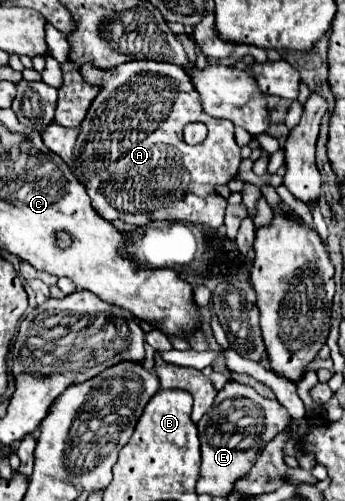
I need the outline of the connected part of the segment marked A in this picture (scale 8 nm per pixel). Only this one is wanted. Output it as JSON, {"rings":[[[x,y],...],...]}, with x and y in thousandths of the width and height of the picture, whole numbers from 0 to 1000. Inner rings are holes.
{"rings":[[[371,122],[313,142],[243,130],[232,146],[249,162],[296,170],[249,238],[214,257],[151,246],[122,265],[122,277],[139,297],[168,305],[197,325],[197,333],[226,349],[232,365],[249,369],[272,421],[307,441],[348,437],[394,453],[429,449],[435,441],[522,441],[603,449],[620,461],[638,457],[661,405],[626,385],[626,373],[655,369],[684,353],[701,317],[696,293],[678,281],[678,250],[667,242],[614,238],[603,226],[591,226],[580,190],[551,166],[539,142],[475,122]],[[557,242],[580,242],[603,253],[603,277],[568,293],[539,289],[528,277],[533,250]]]}

